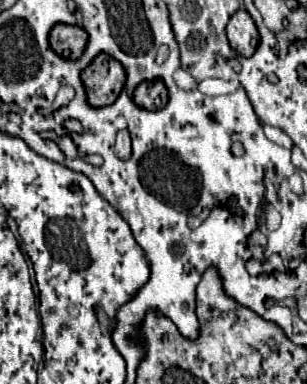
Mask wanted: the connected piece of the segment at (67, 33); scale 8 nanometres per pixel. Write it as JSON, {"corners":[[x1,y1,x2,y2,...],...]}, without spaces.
{"corners":[[57,23,49,33,49,43,51,43,53,51,71,61,75,61,83,55,87,41,89,41,89,35,79,25]]}

